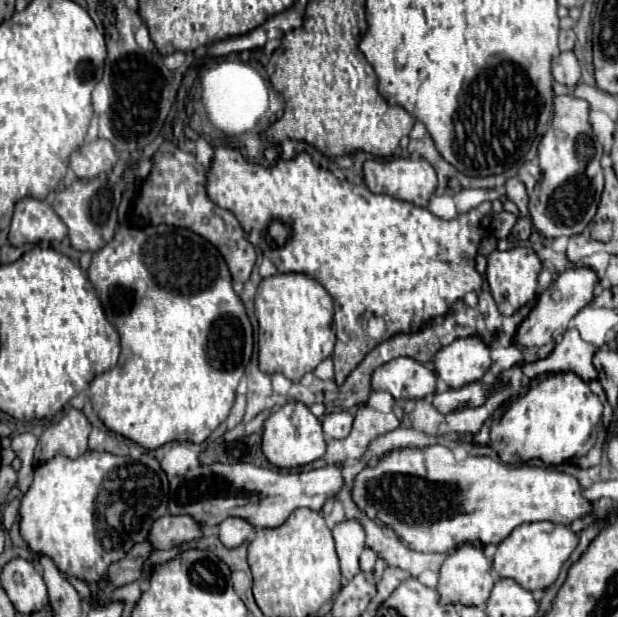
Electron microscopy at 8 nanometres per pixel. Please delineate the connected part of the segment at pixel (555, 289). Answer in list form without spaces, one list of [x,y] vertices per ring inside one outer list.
[[[570,268],[558,274],[554,284],[540,294],[536,308],[532,308],[532,312],[524,318],[524,324],[520,324],[520,328],[516,330],[516,336],[512,338],[512,344],[522,354],[522,362],[542,360],[552,352],[552,348],[556,346],[556,338],[562,332],[566,332],[572,316],[592,300],[596,282],[598,282],[598,276],[590,268]]]

